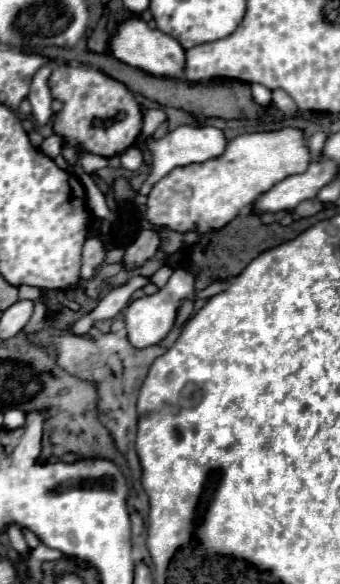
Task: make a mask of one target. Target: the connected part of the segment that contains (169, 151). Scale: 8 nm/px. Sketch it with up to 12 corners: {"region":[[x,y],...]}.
{"region":[[179,126],[149,138],[151,166],[143,196],[177,166],[219,158],[223,130]]}

